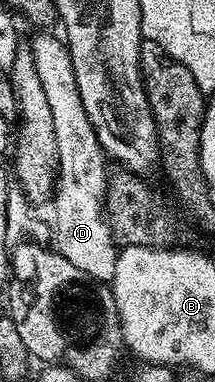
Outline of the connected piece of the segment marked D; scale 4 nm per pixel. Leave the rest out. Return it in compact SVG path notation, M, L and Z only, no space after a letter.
M40 31L30 42L34 67L38 67L42 88L46 90L46 100L50 103L54 118L54 139L58 139L60 168L54 193L56 218L50 221L51 236L57 253L70 259L74 267L86 271L86 275L96 281L108 283L114 275L118 252L118 242L112 235L104 212L104 196L108 193L110 180L109 162L86 115L86 107L82 107L82 95L78 95L74 63L68 54L67 44L57 37L52 31Z

